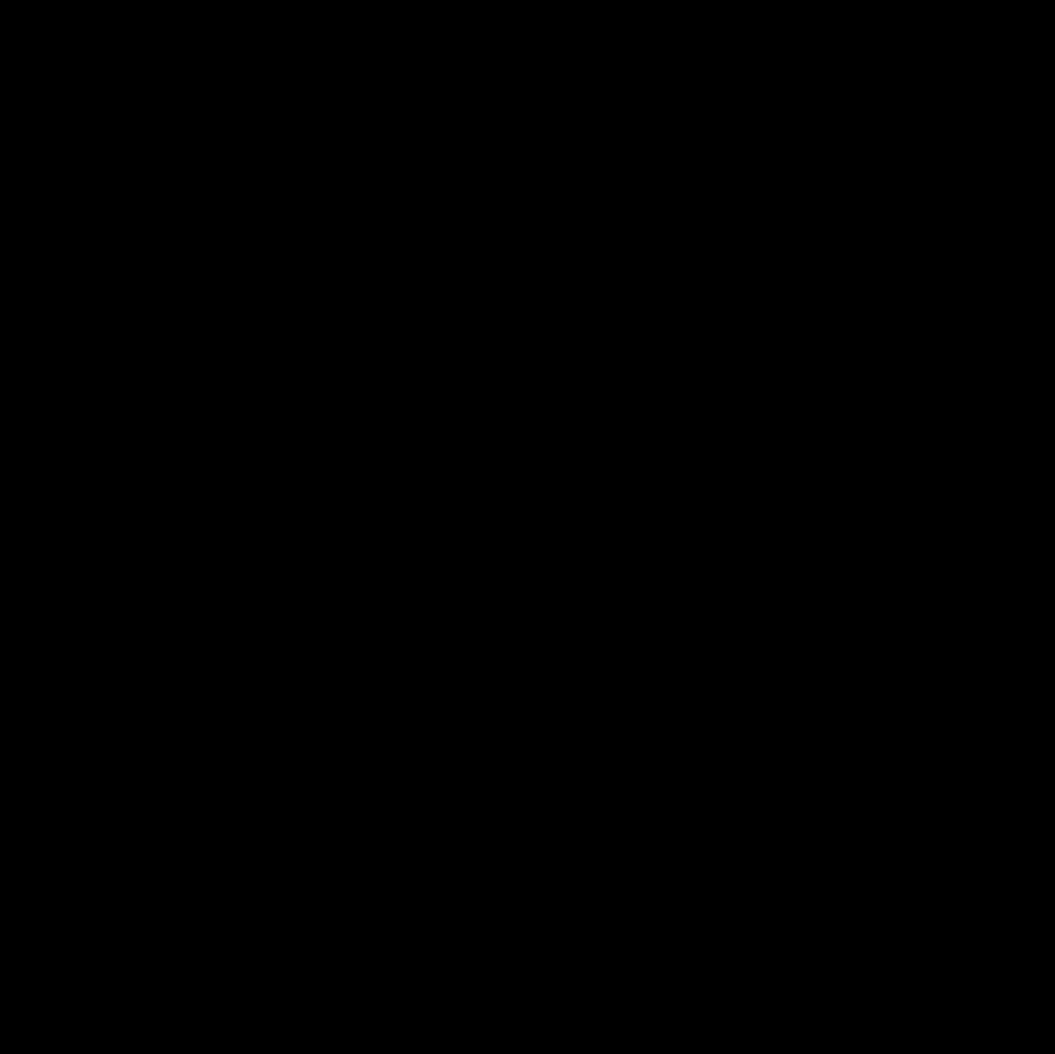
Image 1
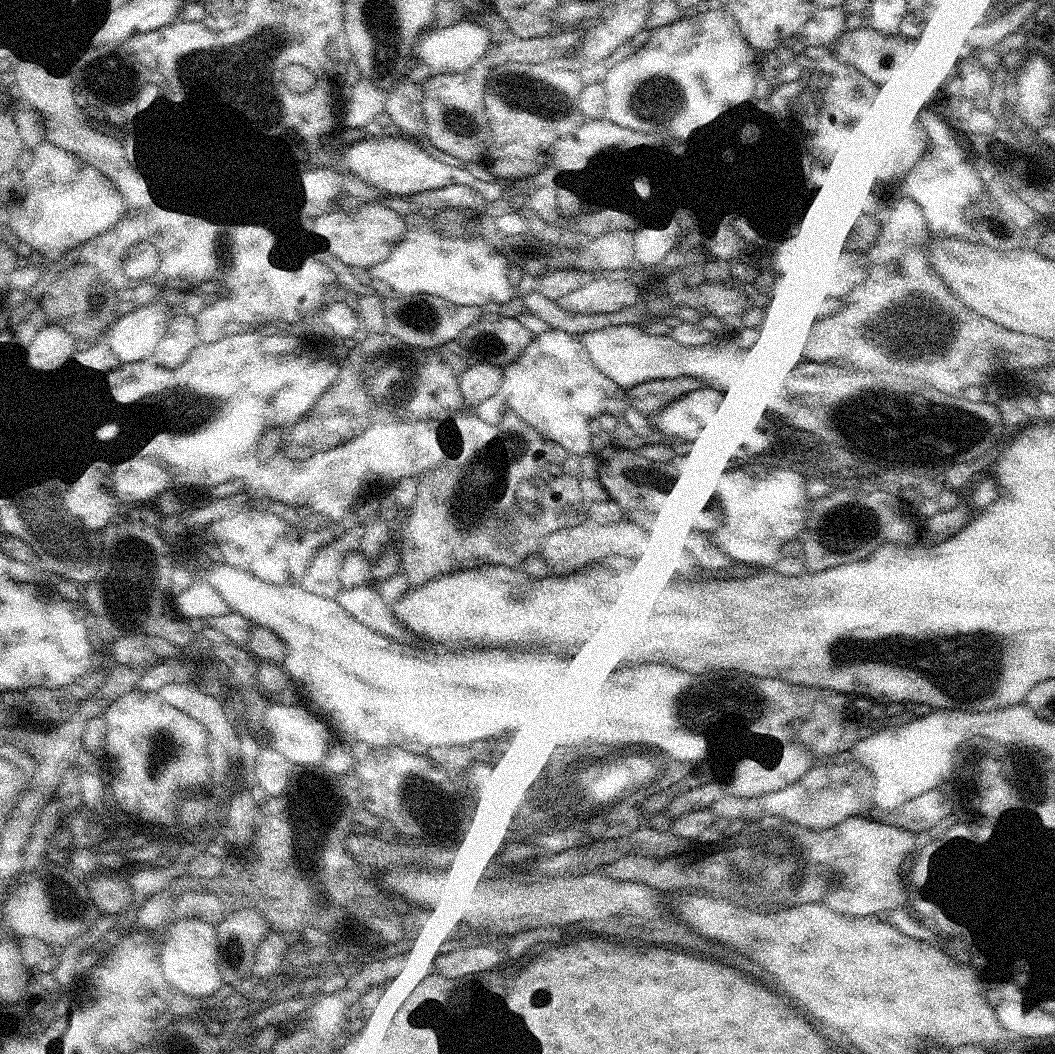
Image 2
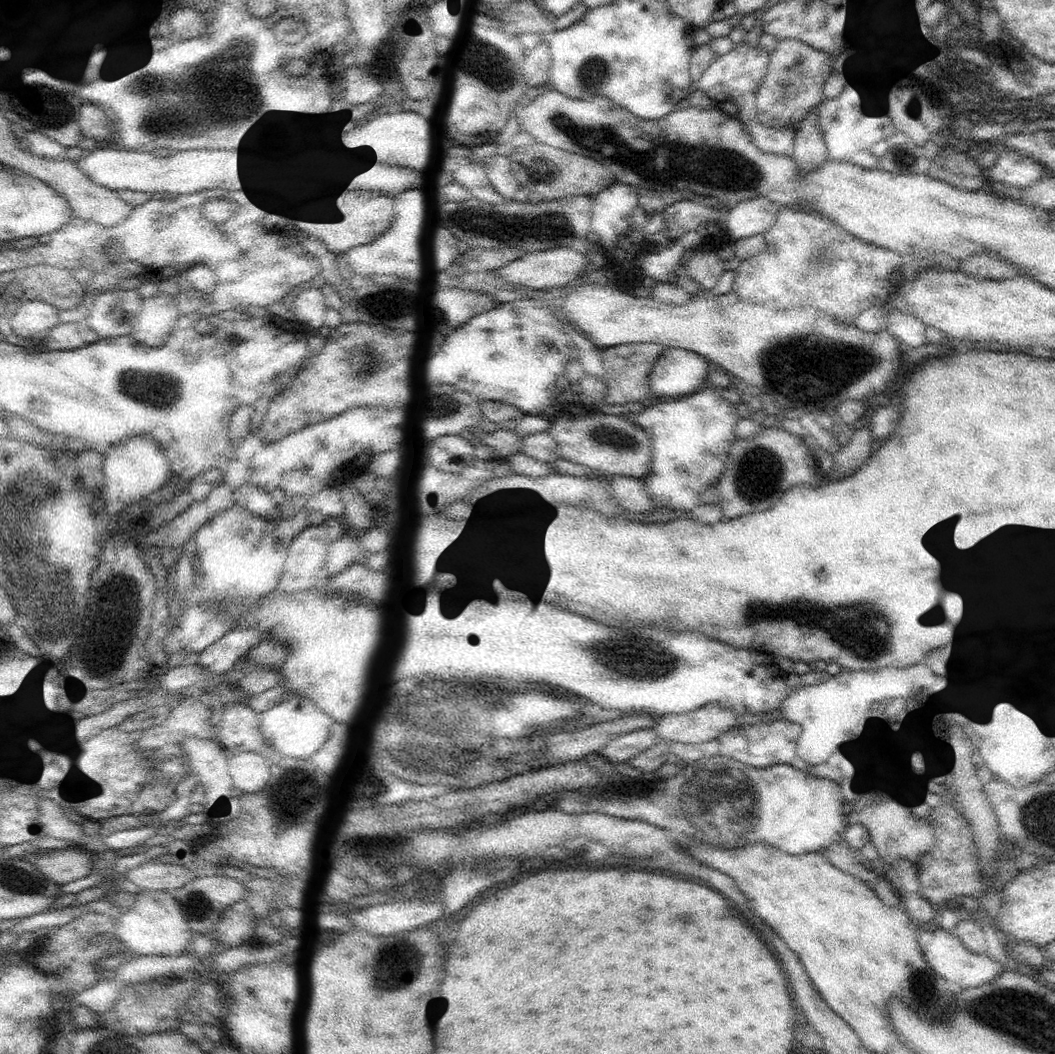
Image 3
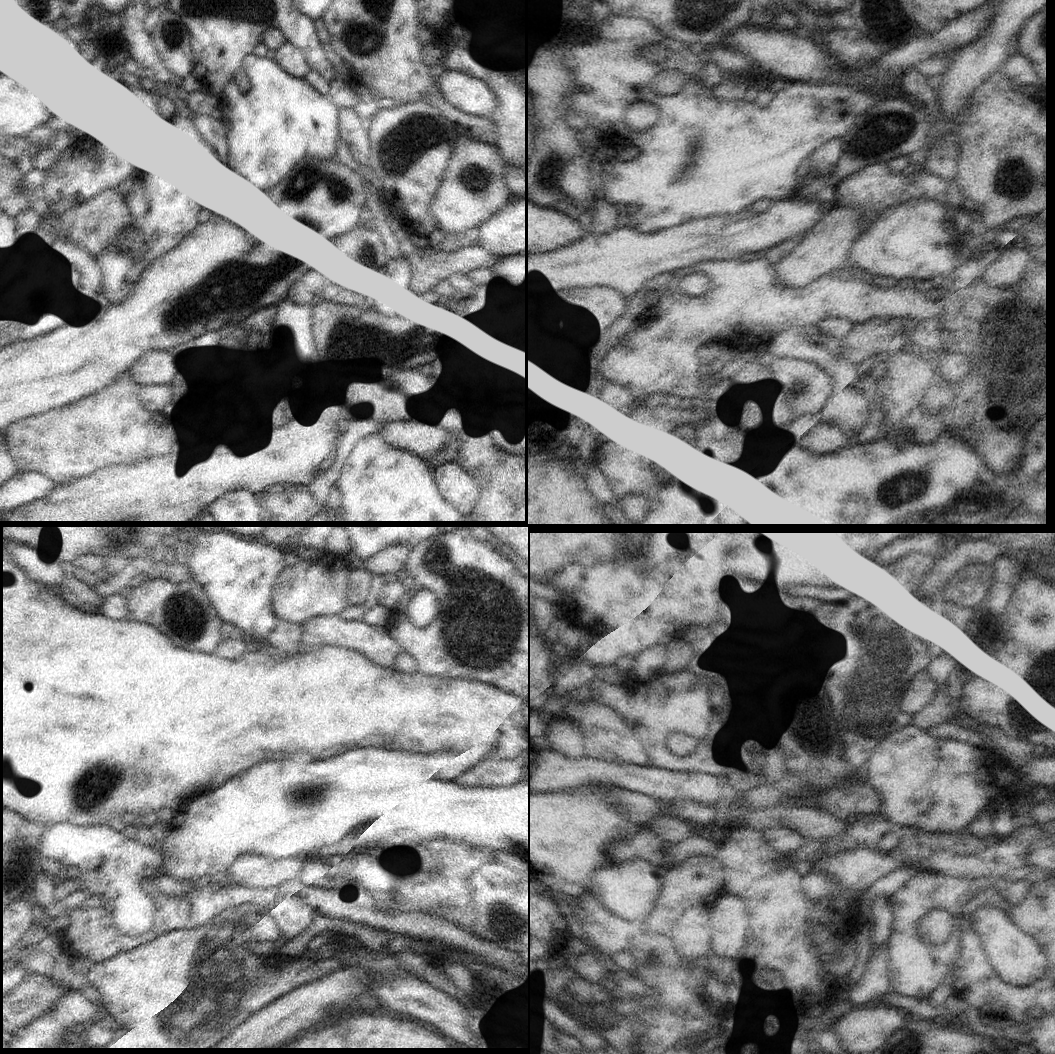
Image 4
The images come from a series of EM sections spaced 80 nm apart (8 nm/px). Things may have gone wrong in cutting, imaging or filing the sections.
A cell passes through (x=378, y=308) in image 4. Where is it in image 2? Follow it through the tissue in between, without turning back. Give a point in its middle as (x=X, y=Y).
(x=544, y=201)

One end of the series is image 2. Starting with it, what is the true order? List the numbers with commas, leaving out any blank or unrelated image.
2, 3, 4

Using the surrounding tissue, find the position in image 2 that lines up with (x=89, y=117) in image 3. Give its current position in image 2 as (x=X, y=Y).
(x=147, y=95)

